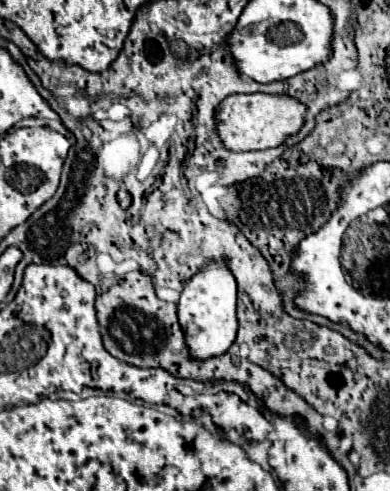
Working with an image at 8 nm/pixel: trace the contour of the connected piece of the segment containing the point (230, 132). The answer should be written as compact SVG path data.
M229 95L215 109L217 135L225 149L229 151L255 151L277 147L285 141L285 137L297 133L303 125L305 105L287 95Z

